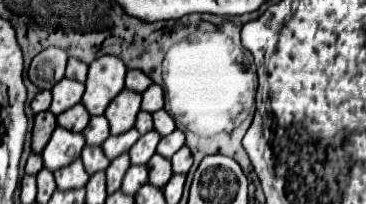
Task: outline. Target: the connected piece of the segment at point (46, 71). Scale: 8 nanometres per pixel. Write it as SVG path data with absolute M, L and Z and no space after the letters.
M46 48L38 56L34 56L28 68L30 82L36 84L40 90L50 90L56 82L64 78L66 60L68 56L60 48Z

